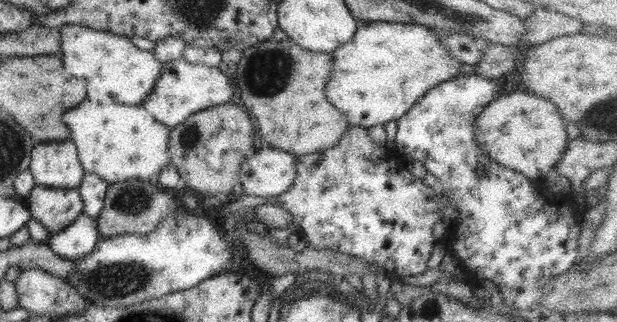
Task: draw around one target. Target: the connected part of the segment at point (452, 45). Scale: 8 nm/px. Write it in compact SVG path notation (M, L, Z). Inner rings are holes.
M464 32L442 36L440 42L455 60L465 64L478 63L482 59L485 49L492 43Z

